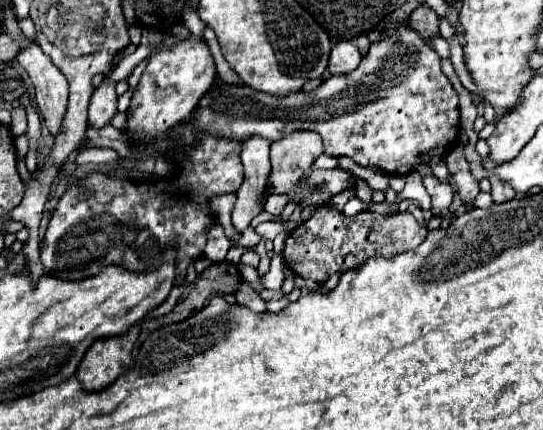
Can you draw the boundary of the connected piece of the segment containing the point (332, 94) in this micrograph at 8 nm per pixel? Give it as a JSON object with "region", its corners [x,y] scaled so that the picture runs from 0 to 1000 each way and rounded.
{"region":[[[742,53],[709,72],[709,91],[683,105],[680,128],[650,170],[602,179],[569,216],[547,212],[521,226],[481,216],[462,202],[400,193],[392,212],[374,221],[348,281],[355,281],[355,295],[366,300],[366,314],[389,309],[396,319],[425,319],[436,328],[451,328],[451,319],[459,323],[466,314],[514,328],[514,319],[529,319],[529,309],[580,305],[591,314],[602,360],[639,360],[665,388],[702,393],[720,407],[757,402],[768,379],[790,379],[794,365],[834,342],[845,309],[845,226],[827,184],[816,174],[812,133],[794,114],[794,105],[786,105]]]}

